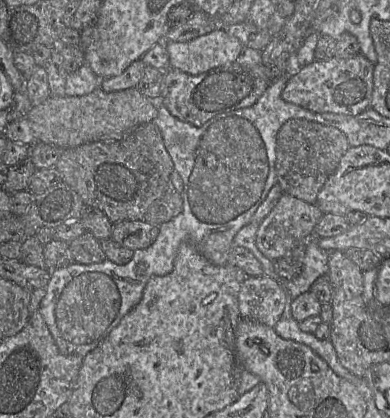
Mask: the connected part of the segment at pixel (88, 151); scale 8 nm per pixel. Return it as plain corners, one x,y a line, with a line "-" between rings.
153,122
136,127
120,140
94,141
65,149
54,167
59,171
62,182
76,191
84,205
100,209
113,224
140,220
159,226
183,210
182,195
171,181
173,161
164,145
160,129

